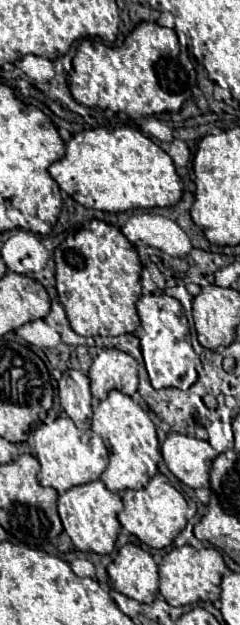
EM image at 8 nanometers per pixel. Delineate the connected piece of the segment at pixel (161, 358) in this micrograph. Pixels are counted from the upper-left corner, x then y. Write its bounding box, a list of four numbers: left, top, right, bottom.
[136,294,200,390]

